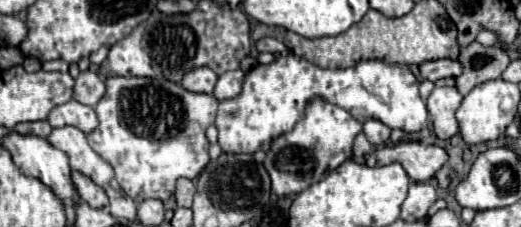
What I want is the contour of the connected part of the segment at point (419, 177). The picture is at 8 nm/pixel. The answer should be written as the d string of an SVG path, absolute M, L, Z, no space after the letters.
M397 142L381 146L373 152L373 164L383 166L401 162L405 172L415 182L427 182L447 162L447 152L441 146L427 146L421 142Z

